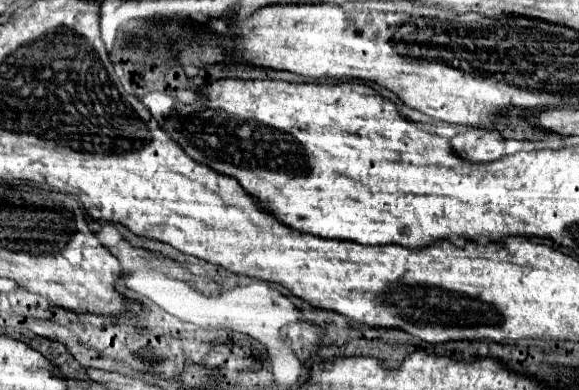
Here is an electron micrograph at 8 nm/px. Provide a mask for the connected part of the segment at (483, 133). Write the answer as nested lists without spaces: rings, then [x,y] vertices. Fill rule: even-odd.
[[[471,127],[465,133],[455,135],[449,143],[459,157],[471,163],[495,161],[505,155],[505,137],[497,129]]]

